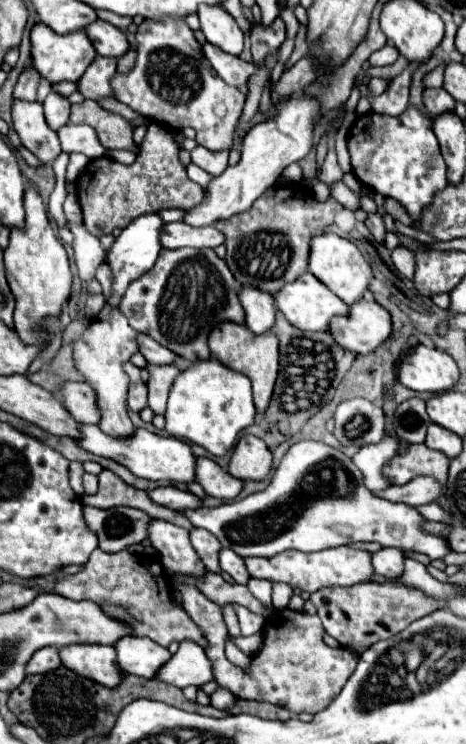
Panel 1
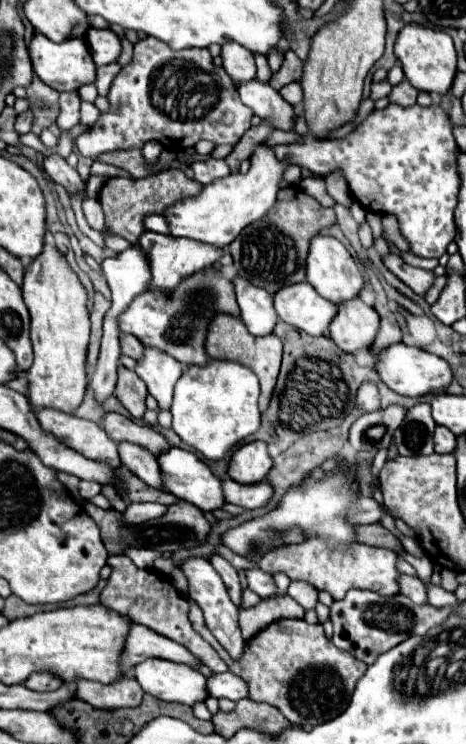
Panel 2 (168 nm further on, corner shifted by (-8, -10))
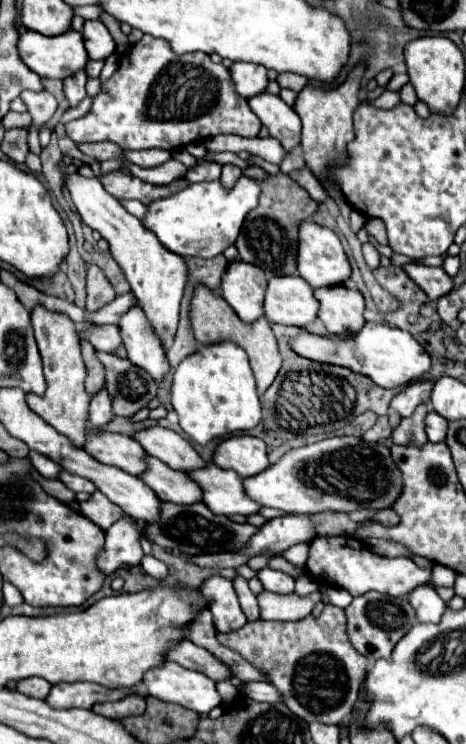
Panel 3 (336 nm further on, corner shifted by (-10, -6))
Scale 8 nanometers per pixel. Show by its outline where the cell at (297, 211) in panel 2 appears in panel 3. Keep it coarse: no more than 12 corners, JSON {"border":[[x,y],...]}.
{"border":[[278,173],[260,183],[236,249],[268,277],[296,275],[298,225],[318,203]]}

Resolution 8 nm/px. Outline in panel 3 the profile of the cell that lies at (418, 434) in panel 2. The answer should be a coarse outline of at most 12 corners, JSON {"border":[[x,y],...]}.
{"border":[[428,405],[400,421],[392,433],[396,445],[426,445]]}

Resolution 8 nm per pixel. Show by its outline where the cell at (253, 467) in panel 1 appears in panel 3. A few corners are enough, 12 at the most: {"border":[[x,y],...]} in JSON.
{"border":[[250,435],[222,441],[214,463],[240,477],[270,465],[266,443]]}

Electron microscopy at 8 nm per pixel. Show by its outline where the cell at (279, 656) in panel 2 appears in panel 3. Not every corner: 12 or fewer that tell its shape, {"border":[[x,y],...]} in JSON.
{"border":[[318,619],[216,633],[306,723],[352,715],[368,659]]}

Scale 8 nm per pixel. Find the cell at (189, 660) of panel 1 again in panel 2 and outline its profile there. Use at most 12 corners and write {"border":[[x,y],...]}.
{"border":[[230,671],[208,679],[210,695],[232,701],[248,697],[246,681]]}

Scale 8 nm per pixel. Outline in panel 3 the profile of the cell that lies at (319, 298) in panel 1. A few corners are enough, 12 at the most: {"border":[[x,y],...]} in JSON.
{"border":[[272,277],[264,311],[272,323],[318,319],[314,289],[300,277]]}

